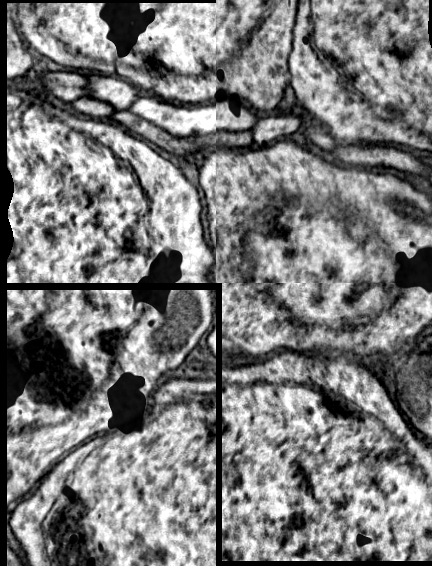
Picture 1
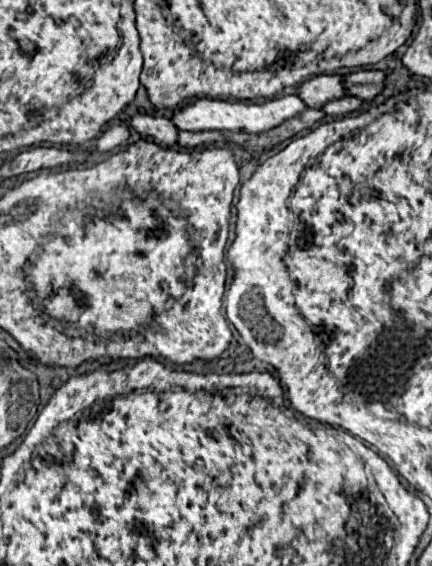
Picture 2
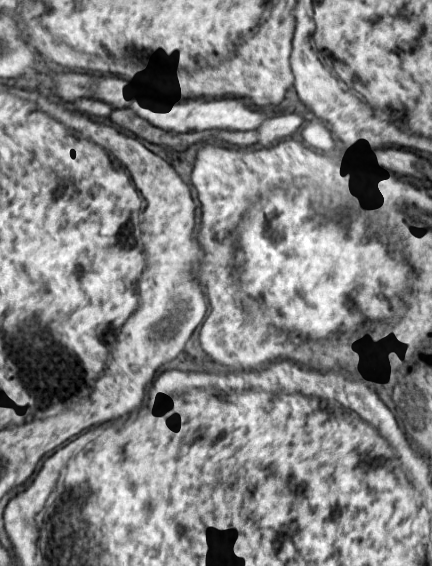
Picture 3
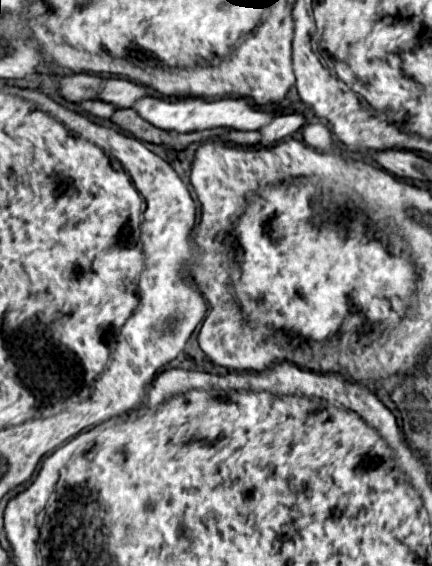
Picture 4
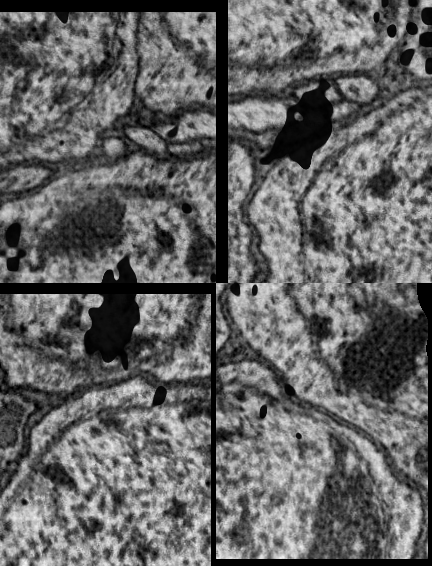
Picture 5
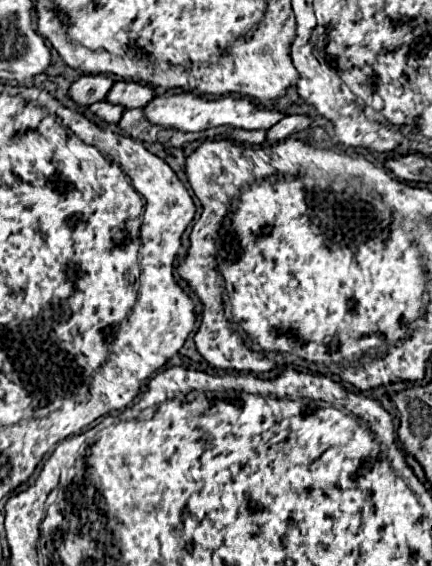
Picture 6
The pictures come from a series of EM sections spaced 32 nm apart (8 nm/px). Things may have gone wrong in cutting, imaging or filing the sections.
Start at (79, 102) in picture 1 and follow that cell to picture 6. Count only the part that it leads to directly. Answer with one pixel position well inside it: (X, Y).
(106, 112)

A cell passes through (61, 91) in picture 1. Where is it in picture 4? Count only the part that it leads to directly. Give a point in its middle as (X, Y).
(84, 86)

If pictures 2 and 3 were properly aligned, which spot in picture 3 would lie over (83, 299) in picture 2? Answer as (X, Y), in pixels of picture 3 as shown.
(348, 299)

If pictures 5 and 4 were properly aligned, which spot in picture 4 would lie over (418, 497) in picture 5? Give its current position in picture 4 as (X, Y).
(9, 505)

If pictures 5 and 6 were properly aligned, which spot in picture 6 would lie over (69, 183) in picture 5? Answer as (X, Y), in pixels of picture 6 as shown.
(361, 171)

